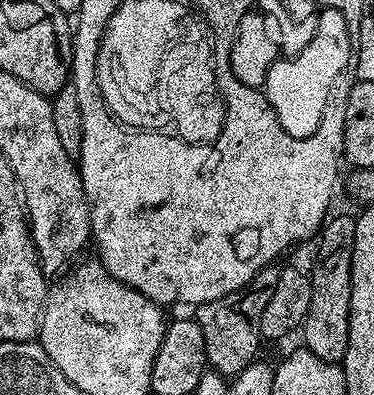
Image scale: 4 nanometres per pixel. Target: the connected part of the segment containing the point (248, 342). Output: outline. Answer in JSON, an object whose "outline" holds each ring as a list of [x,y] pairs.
{"outline":[[[278,265],[265,266],[240,290],[203,302],[194,311],[193,317],[199,323],[201,336],[205,336],[207,364],[214,373],[234,376],[240,374],[250,362],[256,361],[258,354],[255,353],[263,338],[261,312],[265,312],[265,304],[269,304],[269,296],[273,296],[273,288],[277,288],[279,271]]]}

